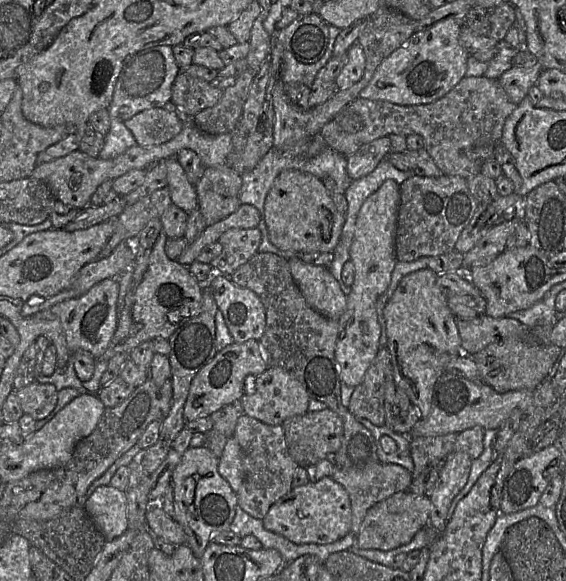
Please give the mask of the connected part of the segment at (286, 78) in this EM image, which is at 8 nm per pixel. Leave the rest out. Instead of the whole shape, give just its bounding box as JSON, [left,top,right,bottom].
[280,25,342,87]

